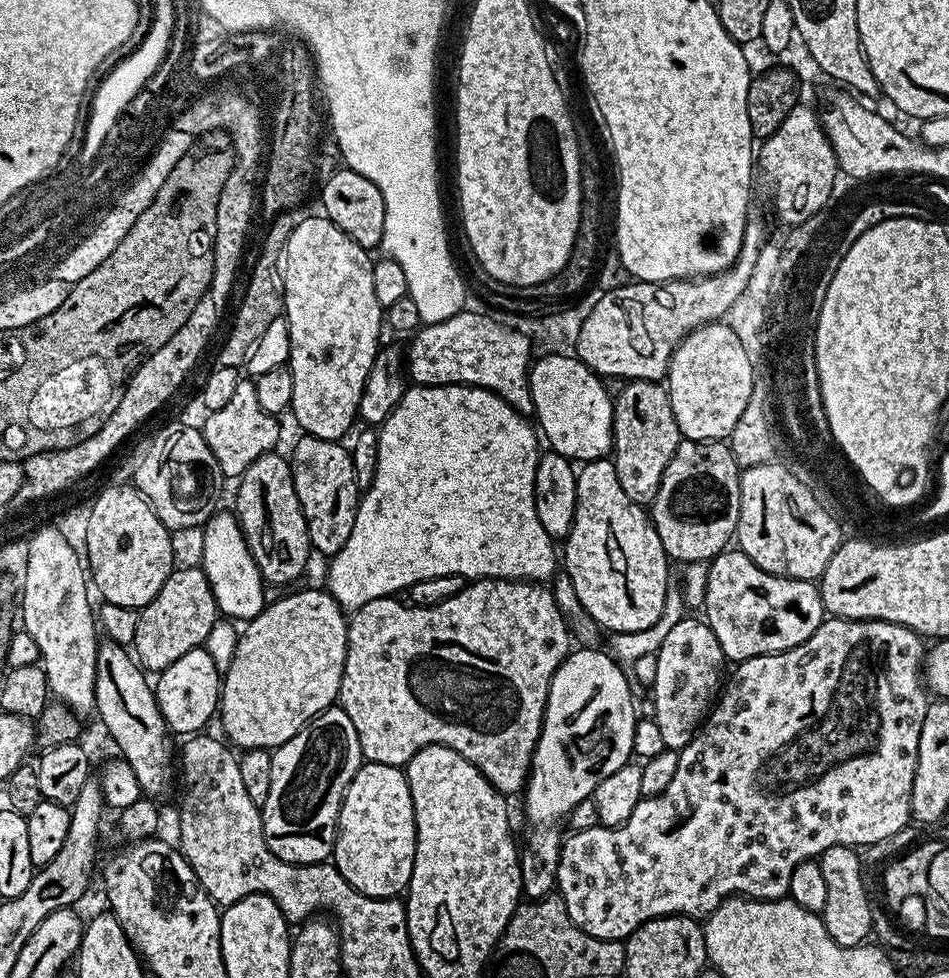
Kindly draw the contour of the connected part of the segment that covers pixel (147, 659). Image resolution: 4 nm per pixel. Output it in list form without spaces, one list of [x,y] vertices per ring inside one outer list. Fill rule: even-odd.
[[[177,567],[168,575],[156,597],[139,609],[138,631],[131,647],[140,667],[149,673],[159,674],[170,662],[178,662],[182,654],[201,647],[206,634],[210,634],[210,626],[217,622],[218,609],[210,582],[203,567],[195,567]]]

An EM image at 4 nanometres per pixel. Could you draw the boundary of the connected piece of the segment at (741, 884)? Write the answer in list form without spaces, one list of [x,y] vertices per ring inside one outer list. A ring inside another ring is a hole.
[[[839,618],[825,619],[823,624],[806,638],[798,646],[794,646],[785,652],[775,652],[769,656],[755,656],[749,660],[741,660],[735,665],[732,676],[736,680],[727,681],[726,687],[719,693],[714,707],[708,712],[706,719],[700,724],[692,741],[679,751],[678,770],[674,770],[674,778],[666,790],[657,796],[646,796],[640,799],[634,806],[630,818],[626,818],[624,824],[619,824],[617,828],[605,828],[597,826],[587,828],[581,832],[573,831],[572,837],[565,839],[560,845],[560,857],[558,858],[558,874],[556,875],[556,888],[561,900],[564,901],[566,910],[570,914],[572,921],[586,934],[594,938],[603,940],[627,940],[638,926],[650,922],[659,916],[691,916],[693,918],[707,918],[713,910],[729,898],[751,898],[753,900],[783,900],[788,896],[788,887],[790,886],[790,874],[794,874],[794,866],[798,866],[804,860],[816,860],[830,846],[846,844],[849,846],[861,846],[860,844],[880,844],[883,840],[888,840],[891,836],[896,836],[912,820],[912,807],[910,806],[910,794],[914,786],[914,770],[918,766],[918,738],[922,738],[922,722],[926,719],[926,710],[930,703],[929,693],[926,691],[926,685],[922,679],[922,665],[926,655],[926,644],[919,632],[910,630],[901,624],[891,624],[885,620],[841,620]]]

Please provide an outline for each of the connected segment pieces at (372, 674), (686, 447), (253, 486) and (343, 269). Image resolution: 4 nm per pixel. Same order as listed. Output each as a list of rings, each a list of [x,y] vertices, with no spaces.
[[[479,579],[469,583],[458,594],[454,594],[454,598],[446,598],[446,602],[438,606],[403,608],[398,601],[399,599],[391,596],[383,596],[374,602],[366,602],[366,606],[355,609],[348,620],[348,649],[342,670],[338,704],[346,710],[350,722],[354,722],[361,757],[370,764],[385,764],[398,768],[407,765],[408,760],[414,758],[414,754],[418,754],[418,750],[431,744],[441,744],[462,754],[462,758],[466,758],[466,762],[473,764],[499,792],[511,794],[518,791],[519,793],[527,785],[528,773],[532,770],[532,755],[544,725],[544,711],[550,682],[574,644],[569,633],[568,621],[555,604],[551,591],[540,582]]]
[[[681,439],[674,458],[670,458],[670,466],[666,466],[666,474],[662,474],[662,486],[658,486],[658,494],[650,505],[652,525],[658,530],[658,538],[662,538],[669,561],[681,560],[684,566],[711,562],[733,543],[740,509],[741,471],[731,447],[724,440]]]
[[[275,451],[268,452],[239,477],[234,507],[234,515],[244,531],[250,554],[268,586],[288,584],[298,579],[308,564],[308,555],[314,552],[308,537],[306,518],[294,490],[291,463],[285,457],[283,460],[276,455]]]
[[[323,214],[317,216],[308,216],[297,219],[294,230],[290,234],[290,238],[284,247],[284,255],[282,257],[282,271],[284,273],[284,310],[283,317],[288,321],[288,337],[290,338],[290,350],[288,351],[287,367],[292,369],[292,377],[294,378],[294,398],[290,409],[291,415],[296,415],[298,423],[304,427],[303,431],[310,436],[317,436],[323,440],[343,441],[344,435],[348,431],[353,431],[352,423],[357,423],[358,413],[360,411],[360,399],[364,393],[364,383],[372,369],[372,363],[376,357],[378,349],[381,347],[380,328],[382,332],[382,309],[378,298],[374,298],[374,274],[372,273],[372,265],[374,263],[369,249],[358,246],[358,242],[354,242],[354,238],[350,238],[341,228],[334,226],[334,222],[330,222],[328,217]]]

